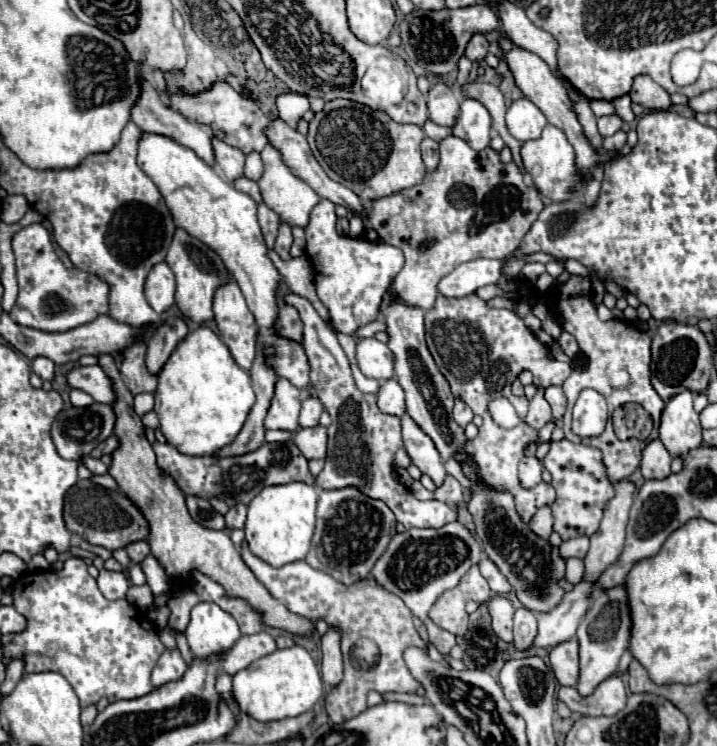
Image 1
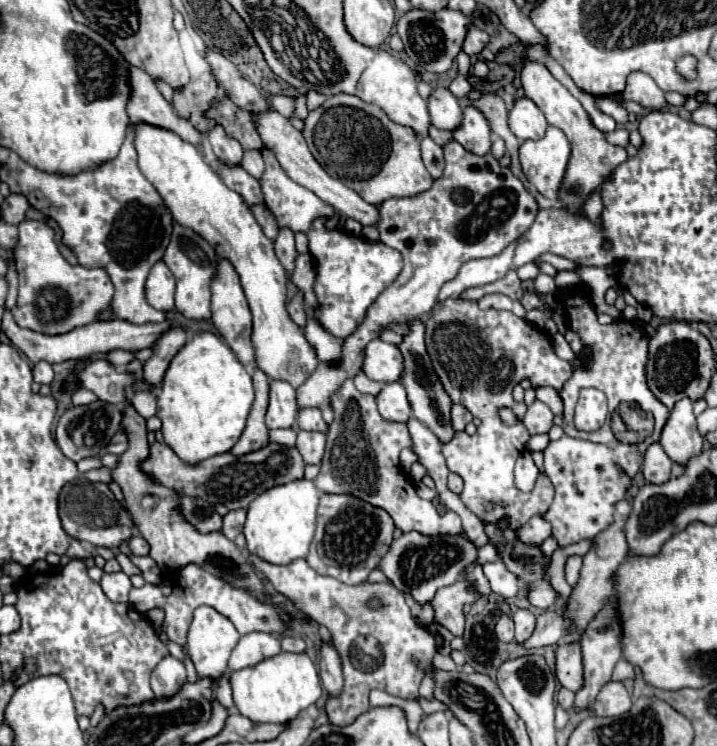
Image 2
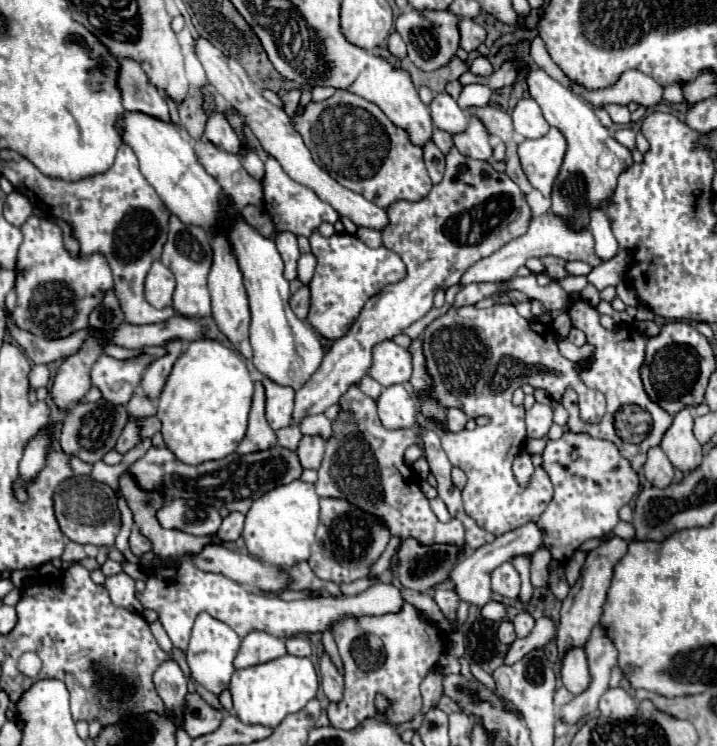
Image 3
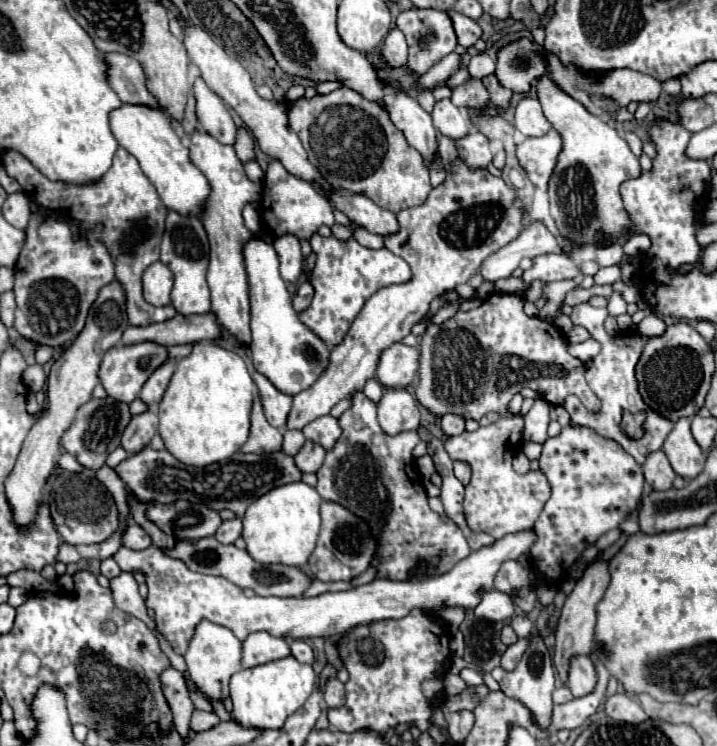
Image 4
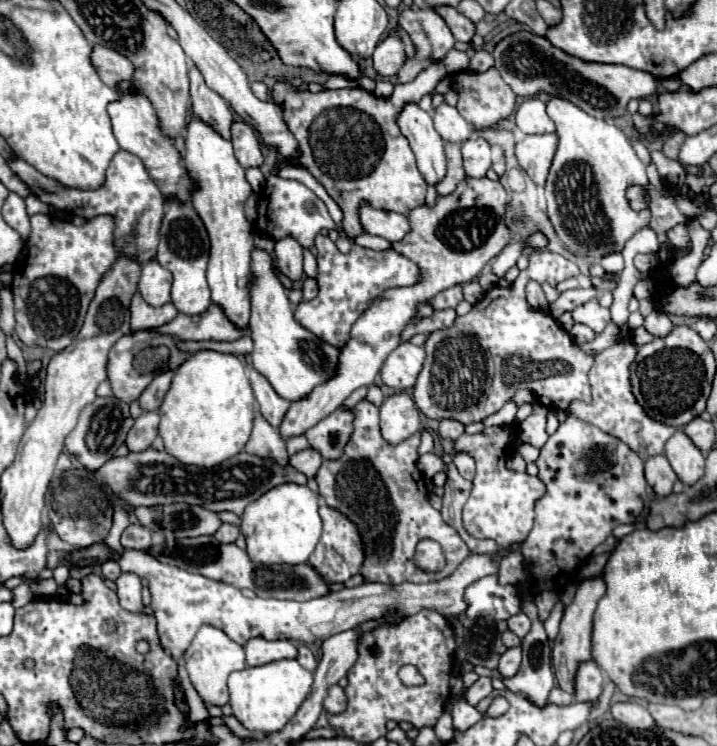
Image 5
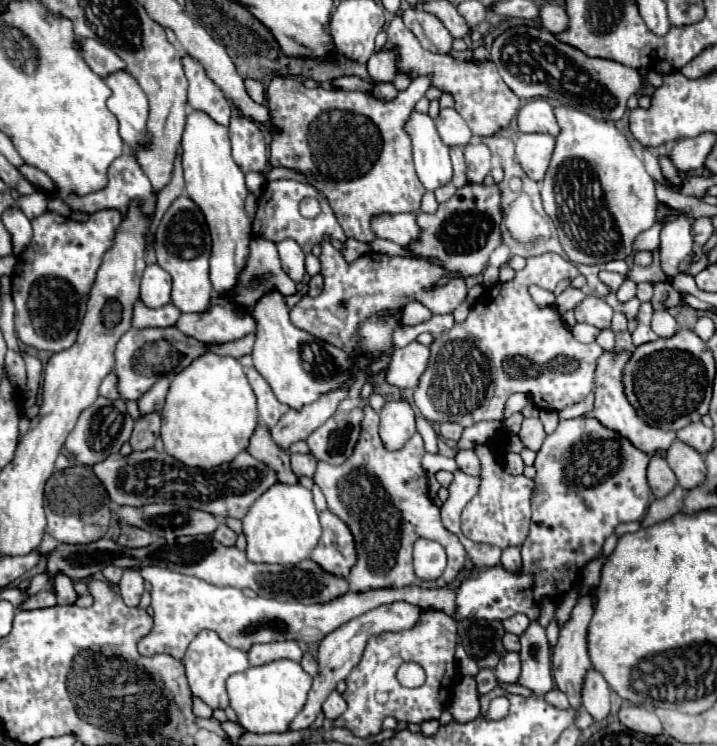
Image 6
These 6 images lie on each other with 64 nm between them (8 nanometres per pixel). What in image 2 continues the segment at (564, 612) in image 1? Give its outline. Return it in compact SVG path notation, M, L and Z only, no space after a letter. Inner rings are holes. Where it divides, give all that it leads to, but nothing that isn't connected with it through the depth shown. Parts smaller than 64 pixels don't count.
M544 612L538 616L534 634L522 642L524 648L540 648L550 644L560 644L560 636L564 636L564 616L554 612Z

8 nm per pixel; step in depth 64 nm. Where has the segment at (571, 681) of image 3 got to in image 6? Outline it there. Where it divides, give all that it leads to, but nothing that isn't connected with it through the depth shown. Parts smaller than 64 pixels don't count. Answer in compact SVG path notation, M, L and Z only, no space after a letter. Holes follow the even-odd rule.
M596 670L588 672L582 692L582 706L594 718L594 722L602 722L610 716L610 688L604 676L600 676Z

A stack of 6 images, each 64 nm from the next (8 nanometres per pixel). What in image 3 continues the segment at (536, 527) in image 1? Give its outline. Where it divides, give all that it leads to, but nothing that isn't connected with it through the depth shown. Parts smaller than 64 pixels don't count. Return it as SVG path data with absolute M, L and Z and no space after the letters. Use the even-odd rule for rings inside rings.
M526 524L518 530L506 532L504 536L498 536L494 542L476 548L470 556L466 556L462 562L458 562L448 576L448 584L454 586L454 592L458 594L458 598L462 602L468 602L474 606L484 606L492 598L492 588L490 588L492 570L496 570L500 564L512 560L514 556L534 554L534 550L538 550L538 546L542 544L542 538L544 538L544 534L536 528L536 524Z

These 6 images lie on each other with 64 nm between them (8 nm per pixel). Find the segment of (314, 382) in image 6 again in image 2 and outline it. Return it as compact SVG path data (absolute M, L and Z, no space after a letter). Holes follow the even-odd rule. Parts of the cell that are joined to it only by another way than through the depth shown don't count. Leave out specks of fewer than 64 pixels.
M134 122L132 128L140 172L158 190L174 220L200 232L200 236L204 236L222 258L228 258L234 264L254 318L252 346L256 352L256 368L260 368L268 378L284 380L298 388L310 372L316 370L318 358L304 336L304 328L294 324L286 312L288 276L276 258L274 242L264 236L250 206L244 204L236 192L224 186L194 144L182 140L172 130L146 122ZM266 330L272 330L272 342L266 342Z

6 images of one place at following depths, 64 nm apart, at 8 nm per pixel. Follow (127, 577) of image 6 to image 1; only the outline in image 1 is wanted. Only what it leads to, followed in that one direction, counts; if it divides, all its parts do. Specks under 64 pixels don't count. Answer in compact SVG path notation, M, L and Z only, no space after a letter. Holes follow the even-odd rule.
M100 570L98 576L98 588L108 600L120 600L126 598L126 592L130 588L130 582L122 572L110 572L110 570Z

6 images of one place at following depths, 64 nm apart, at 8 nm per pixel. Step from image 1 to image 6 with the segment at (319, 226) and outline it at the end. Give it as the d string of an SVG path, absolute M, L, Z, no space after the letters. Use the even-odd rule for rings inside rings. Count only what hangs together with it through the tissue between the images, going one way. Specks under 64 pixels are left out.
M322 242L322 254L320 254L320 262L322 262L322 276L324 276L324 292L316 298L310 296L302 296L300 302L290 310L290 320L294 326L298 326L300 330L310 332L312 336L330 342L338 348L342 348L348 354L364 354L370 356L368 352L360 350L360 324L366 322L372 316L386 316L386 314L396 314L400 312L408 302L416 300L420 304L424 304L432 314L450 314L454 312L454 308L458 304L462 304L466 300L468 294L468 286L466 286L466 278L462 278L460 274L450 274L446 268L430 264L426 260L414 260L414 258L394 258L394 256L386 256L386 254L376 254L376 252L368 252L362 254L360 258L356 258L352 264L348 264L342 254L328 242ZM444 276L450 276L446 284L440 284L440 280Z

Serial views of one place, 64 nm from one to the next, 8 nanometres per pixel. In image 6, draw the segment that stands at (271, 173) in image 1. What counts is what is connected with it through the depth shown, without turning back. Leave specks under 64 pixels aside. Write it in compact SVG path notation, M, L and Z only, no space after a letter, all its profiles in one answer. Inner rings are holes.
M274 180L274 182L266 182L266 188L262 192L262 196L258 198L258 210L256 210L256 216L252 220L252 234L254 236L260 236L264 240L270 240L274 244L286 240L286 238L292 238L298 242L298 246L310 254L312 252L312 246L320 244L324 236L330 236L330 238L336 238L340 242L346 240L340 224L336 222L336 216L328 204L328 200L324 200L324 196L312 186L312 184L306 184L306 182L298 182L298 180ZM306 196L314 196L320 200L320 206L322 206L322 212L316 216L316 218L304 218L298 210L298 204L302 202L302 198Z

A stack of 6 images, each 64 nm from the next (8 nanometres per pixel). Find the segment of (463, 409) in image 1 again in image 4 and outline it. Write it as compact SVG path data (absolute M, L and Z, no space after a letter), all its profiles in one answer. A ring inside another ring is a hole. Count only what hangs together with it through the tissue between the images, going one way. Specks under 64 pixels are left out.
M446 414L440 418L440 426L446 436L458 436L464 432L464 418L456 414Z

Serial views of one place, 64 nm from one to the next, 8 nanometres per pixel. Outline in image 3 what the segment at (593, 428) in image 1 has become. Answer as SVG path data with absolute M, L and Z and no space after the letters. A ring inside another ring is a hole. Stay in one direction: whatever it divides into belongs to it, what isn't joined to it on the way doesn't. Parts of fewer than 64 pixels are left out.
M494 304L484 310L474 306L450 308L424 330L422 348L426 372L432 378L428 396L444 408L460 408L468 418L490 416L492 420L488 426L473 431L448 432L441 437L441 446L452 466L464 468L468 476L468 484L462 490L466 514L494 536L536 522L548 506L548 500L552 500L552 482L542 467L535 469L528 486L520 486L514 478L512 460L526 440L524 408L512 406L514 390L524 384L546 390L546 376L570 376L568 386L576 390L580 412L588 422L602 420L606 412L604 396L586 388L580 380L578 364L560 354L556 330L552 332L550 326L538 320L522 318L514 304Z

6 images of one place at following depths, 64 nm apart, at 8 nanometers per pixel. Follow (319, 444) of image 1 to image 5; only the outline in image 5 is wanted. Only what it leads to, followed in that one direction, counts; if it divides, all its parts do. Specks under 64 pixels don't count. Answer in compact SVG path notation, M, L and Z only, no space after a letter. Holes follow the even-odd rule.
M312 448L302 450L302 452L294 454L294 456L290 456L290 466L296 468L298 472L306 474L308 478L312 478L318 472L320 464L322 464L322 456L316 450L312 450Z

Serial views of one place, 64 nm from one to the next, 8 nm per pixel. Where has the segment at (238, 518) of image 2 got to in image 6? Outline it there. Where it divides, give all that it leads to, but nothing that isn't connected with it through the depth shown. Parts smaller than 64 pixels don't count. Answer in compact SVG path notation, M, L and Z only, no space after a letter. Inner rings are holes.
M220 524L216 530L214 530L214 540L224 544L224 546L234 546L236 544L236 534L226 526L226 524Z

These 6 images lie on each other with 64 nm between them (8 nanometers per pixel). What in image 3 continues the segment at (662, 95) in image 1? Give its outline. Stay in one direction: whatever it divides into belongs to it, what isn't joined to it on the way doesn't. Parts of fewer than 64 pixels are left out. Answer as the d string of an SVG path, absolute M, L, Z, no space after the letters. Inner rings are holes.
M636 70L620 74L620 78L608 88L588 90L582 84L572 82L570 90L596 108L602 108L606 104L630 104L630 102L642 106L656 106L662 100L662 86L654 78Z

